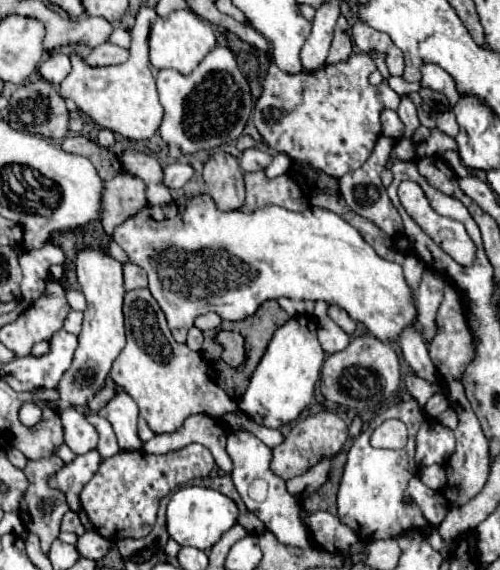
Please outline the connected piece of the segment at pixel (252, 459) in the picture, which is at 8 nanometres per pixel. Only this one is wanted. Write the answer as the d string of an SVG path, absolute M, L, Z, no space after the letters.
M231 431L227 437L227 453L233 459L233 471L231 479L235 483L235 489L239 491L243 503L251 513L255 513L271 531L279 543L291 545L291 547L301 547L307 549L311 545L309 531L301 519L301 505L295 497L291 497L285 489L285 481L281 481L277 475L271 473L269 461L271 461L271 449L253 437L251 433L245 431Z

